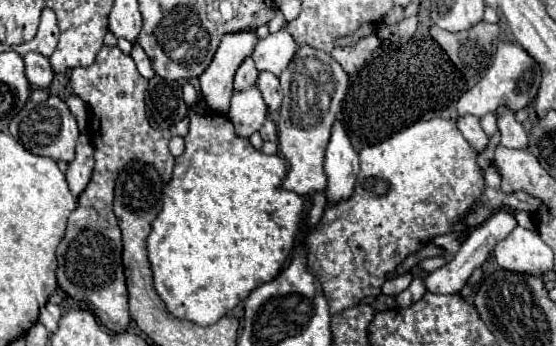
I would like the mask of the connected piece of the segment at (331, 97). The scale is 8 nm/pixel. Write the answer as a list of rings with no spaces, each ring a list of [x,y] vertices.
[[[299,46],[295,58],[279,76],[279,80],[283,88],[283,104],[279,108],[281,116],[277,124],[279,152],[289,162],[289,172],[283,180],[283,188],[299,196],[305,196],[309,192],[321,192],[327,184],[327,178],[323,174],[323,156],[329,144],[331,128],[337,120],[337,112],[347,94],[349,76],[333,60],[331,54],[309,46]]]

